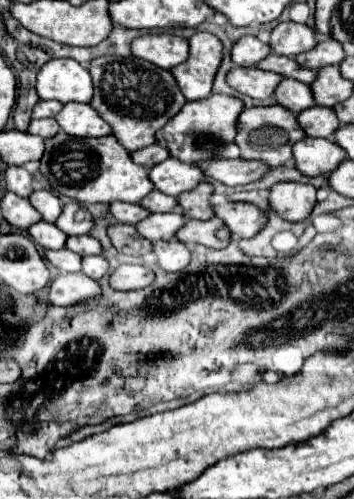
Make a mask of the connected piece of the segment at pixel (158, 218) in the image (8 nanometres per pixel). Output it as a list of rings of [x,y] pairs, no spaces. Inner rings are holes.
[[[169,212],[169,214],[151,214],[149,218],[141,220],[137,224],[137,232],[155,242],[155,240],[175,240],[175,234],[181,226],[185,226],[187,218],[181,212]]]

